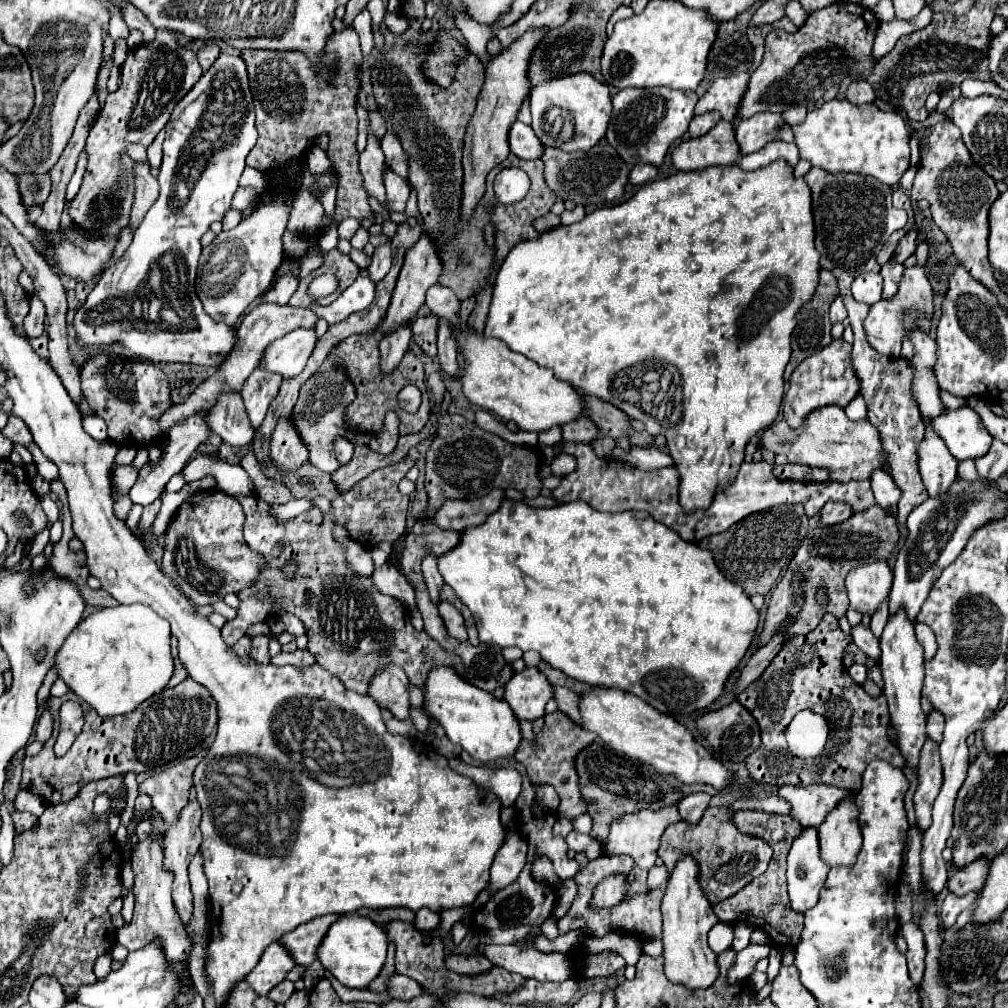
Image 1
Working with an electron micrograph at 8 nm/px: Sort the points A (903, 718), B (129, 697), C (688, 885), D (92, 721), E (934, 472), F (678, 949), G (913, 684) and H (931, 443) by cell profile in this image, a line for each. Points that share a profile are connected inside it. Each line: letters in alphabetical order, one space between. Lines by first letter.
A G
B
C F
D
E H

